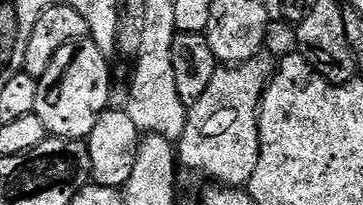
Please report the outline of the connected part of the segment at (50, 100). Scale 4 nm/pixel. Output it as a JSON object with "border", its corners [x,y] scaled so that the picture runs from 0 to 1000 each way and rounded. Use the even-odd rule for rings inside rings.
{"border":[[[251,185],[215,195],[193,224],[171,224],[149,263],[127,361],[116,361],[105,420],[105,498],[96,566],[116,576],[127,634],[171,683],[240,688],[270,576],[303,522],[309,468],[309,351],[298,337],[300,278]]]}

